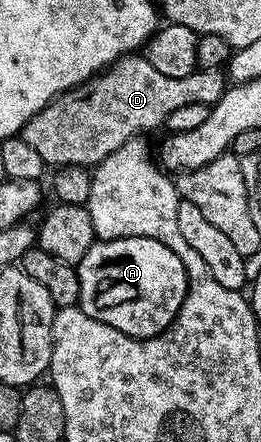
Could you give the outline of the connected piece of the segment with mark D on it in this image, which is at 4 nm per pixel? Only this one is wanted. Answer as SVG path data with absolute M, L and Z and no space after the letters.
M147 55L121 56L109 68L105 68L85 84L55 96L42 111L34 114L34 118L24 123L22 138L33 150L42 154L45 165L95 166L110 154L114 154L114 150L121 148L126 141L135 140L141 134L148 134L144 132L158 127L159 124L160 127L167 125L170 114L174 114L174 110L179 110L182 106L190 106L190 102L202 102L209 106L217 104L222 98L225 87L225 73L218 68L202 68L186 78L166 78L166 74L158 74L158 70L150 66Z

